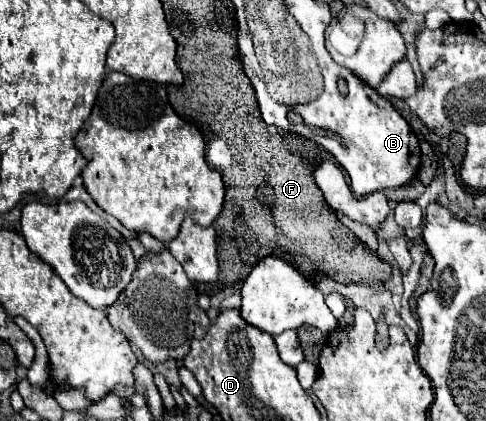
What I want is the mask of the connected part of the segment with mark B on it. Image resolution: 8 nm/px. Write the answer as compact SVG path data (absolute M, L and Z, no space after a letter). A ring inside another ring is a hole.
M324 38L316 40L316 64L318 64L318 68L322 72L324 86L336 86L338 78L344 78L346 84L348 84L348 94L346 96L342 96L336 90L324 90L322 92L322 98L336 98L336 102L338 100L342 102L342 108L338 108L338 114L340 114L338 126L336 126L336 118L330 122L334 126L324 124L324 128L336 132L340 136L340 140L336 142L336 148L332 148L330 138L320 140L320 138L312 136L310 132L304 132L302 130L304 126L294 126L294 132L302 134L304 138L314 140L320 146L324 146L340 162L340 166L352 178L350 186L352 186L352 190L354 190L354 194L358 198L362 198L362 196L366 196L370 192L378 192L378 190L384 190L384 188L396 188L396 186L404 186L406 182L410 182L416 176L418 166L420 166L420 140L416 138L416 134L412 132L408 122L374 88L366 86L350 70L338 66L330 58L330 54L328 54L328 50L324 46Z

